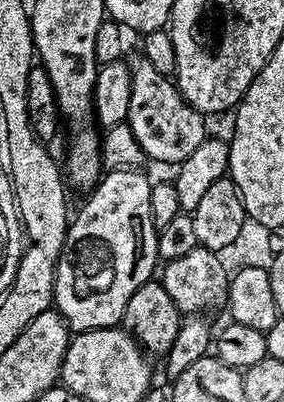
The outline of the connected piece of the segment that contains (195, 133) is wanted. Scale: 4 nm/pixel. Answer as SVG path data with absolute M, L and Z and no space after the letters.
M138 57L132 61L129 68L131 77L131 95L128 106L126 120L134 134L135 141L138 142L144 156L157 163L173 163L179 165L207 137L205 131L206 116L195 110L189 102L181 96L176 82L170 76L164 75L151 61L144 57Z

